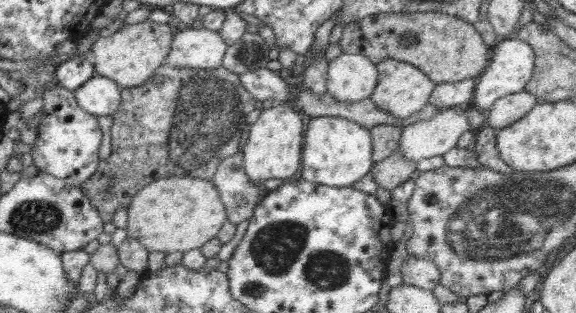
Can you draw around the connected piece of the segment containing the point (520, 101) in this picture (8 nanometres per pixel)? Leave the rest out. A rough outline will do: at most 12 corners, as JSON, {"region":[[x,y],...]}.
{"region":[[525,90],[498,98],[485,124],[499,130],[523,118],[536,98]]}

